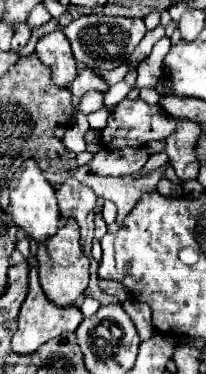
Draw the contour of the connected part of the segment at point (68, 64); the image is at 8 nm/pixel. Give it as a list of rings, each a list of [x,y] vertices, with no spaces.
[[[62,26],[38,40],[36,54],[42,64],[52,68],[56,86],[68,86],[76,78],[76,58]]]

